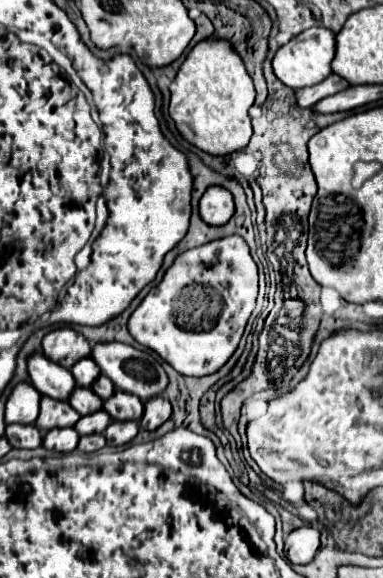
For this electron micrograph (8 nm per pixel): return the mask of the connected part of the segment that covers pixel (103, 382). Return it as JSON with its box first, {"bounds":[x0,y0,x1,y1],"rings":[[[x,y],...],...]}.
{"bounds":[92,375,116,399],"rings":[[[100,375],[100,377],[94,381],[92,389],[94,389],[94,393],[96,393],[98,397],[102,397],[102,399],[108,399],[108,397],[116,391],[114,383],[110,383],[110,379],[106,379],[106,375]]]}

